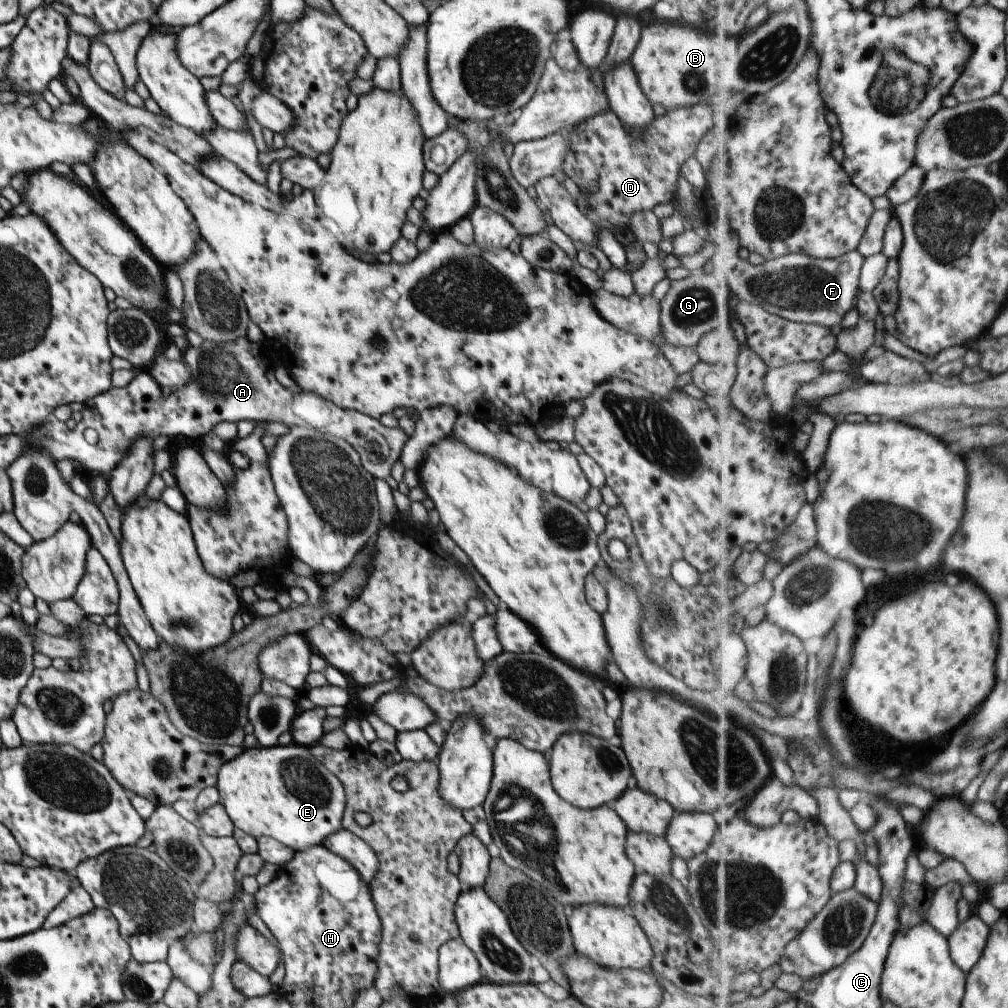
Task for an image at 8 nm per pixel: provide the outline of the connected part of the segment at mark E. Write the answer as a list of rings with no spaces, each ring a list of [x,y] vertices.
[[[291,744],[246,749],[237,758],[226,762],[217,775],[217,790],[222,798],[222,806],[235,828],[246,832],[256,840],[260,836],[274,838],[280,844],[292,848],[294,852],[308,850],[310,846],[322,846],[322,842],[342,830],[342,820],[346,808],[346,792],[336,774],[332,774],[320,760],[314,759],[310,747]]]

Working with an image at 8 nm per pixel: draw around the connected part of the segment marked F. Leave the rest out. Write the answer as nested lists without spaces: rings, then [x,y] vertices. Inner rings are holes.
[[[861,251],[850,252],[849,254],[846,254],[845,257],[838,259],[820,259],[812,258],[812,256],[808,256],[808,254],[790,254],[786,257],[778,258],[776,260],[768,260],[768,262],[766,262],[766,264],[762,264],[762,266],[756,266],[746,260],[740,260],[740,262],[738,262],[738,266],[734,268],[732,276],[728,276],[728,280],[731,285],[731,290],[735,295],[735,300],[738,302],[743,301],[752,302],[753,304],[760,304],[761,306],[764,306],[766,310],[772,311],[773,314],[782,316],[784,319],[796,321],[798,323],[818,324],[820,326],[826,326],[826,328],[830,328],[830,330],[832,330],[836,324],[841,324],[842,320],[844,320],[844,316],[846,316],[846,314],[848,314],[848,312],[854,308],[854,302],[857,302],[856,307],[858,310],[858,298],[863,291],[861,288],[861,278],[866,260],[867,257],[862,254]]]

